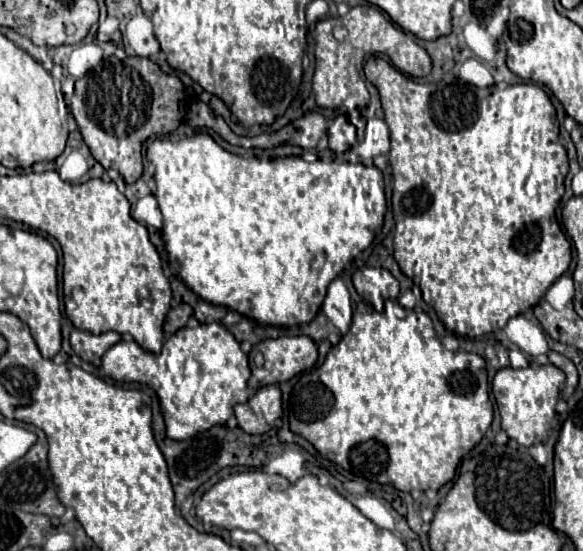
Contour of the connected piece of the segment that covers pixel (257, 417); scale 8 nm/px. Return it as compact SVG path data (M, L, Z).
M265 386L257 390L257 394L245 404L235 406L235 418L239 426L249 434L269 432L275 420L281 416L281 392L279 386Z

